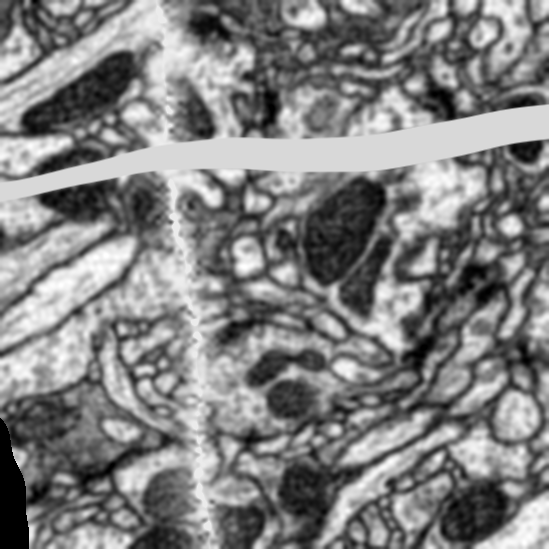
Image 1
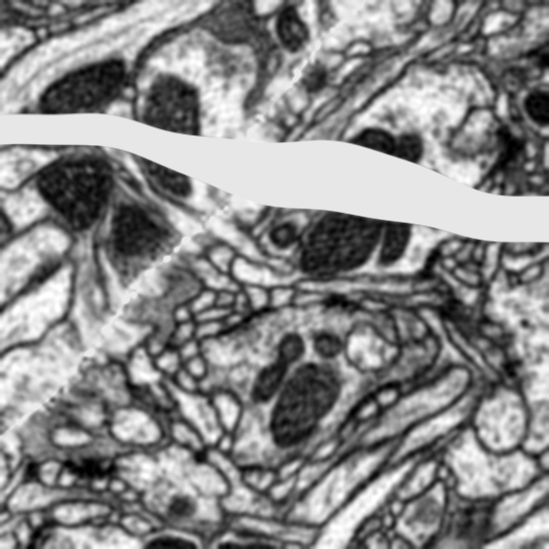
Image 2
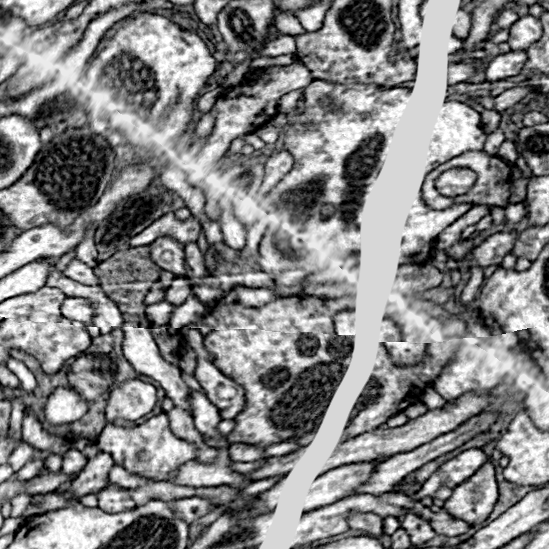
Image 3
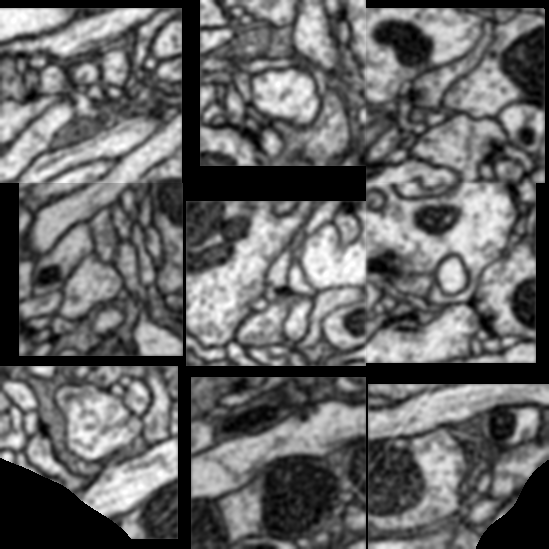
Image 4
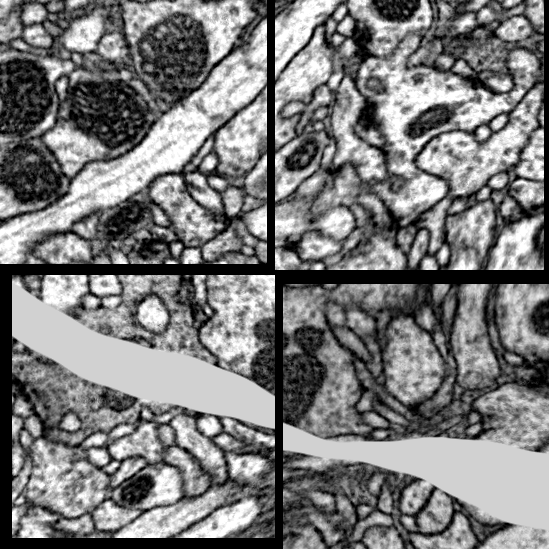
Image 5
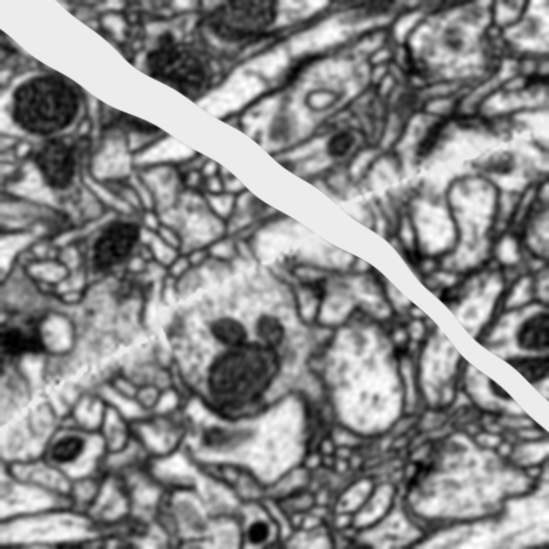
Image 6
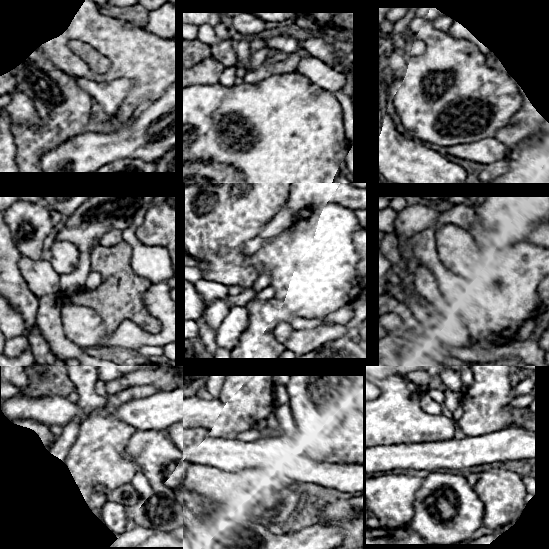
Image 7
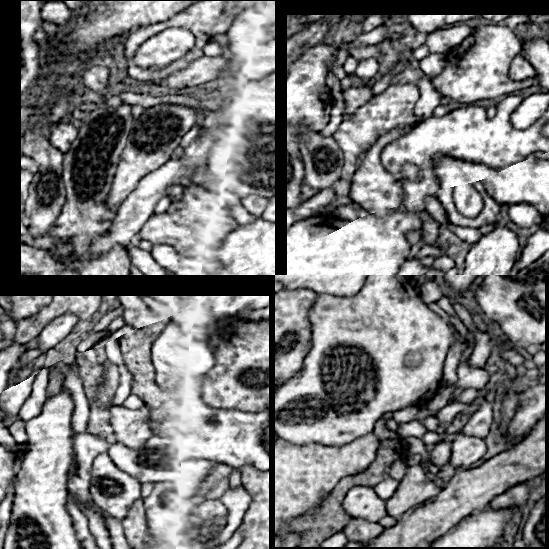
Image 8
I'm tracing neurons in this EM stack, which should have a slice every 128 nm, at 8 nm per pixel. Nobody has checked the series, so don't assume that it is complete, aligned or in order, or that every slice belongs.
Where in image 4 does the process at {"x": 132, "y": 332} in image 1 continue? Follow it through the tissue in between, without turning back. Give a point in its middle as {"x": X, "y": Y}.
{"x": 198, "y": 434}

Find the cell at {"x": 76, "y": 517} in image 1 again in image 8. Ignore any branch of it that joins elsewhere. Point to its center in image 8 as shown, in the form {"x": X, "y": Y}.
{"x": 130, "y": 426}

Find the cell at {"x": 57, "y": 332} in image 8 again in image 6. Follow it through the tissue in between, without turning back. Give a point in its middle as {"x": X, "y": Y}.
{"x": 49, "y": 271}

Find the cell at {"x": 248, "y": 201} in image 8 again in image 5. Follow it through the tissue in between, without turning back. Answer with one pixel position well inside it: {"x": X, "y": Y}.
{"x": 284, "y": 171}

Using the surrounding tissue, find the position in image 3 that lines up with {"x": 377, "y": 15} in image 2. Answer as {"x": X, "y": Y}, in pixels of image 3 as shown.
{"x": 335, "y": 55}

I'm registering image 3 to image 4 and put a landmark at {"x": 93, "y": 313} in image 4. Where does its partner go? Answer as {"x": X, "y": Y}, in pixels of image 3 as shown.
{"x": 129, "y": 418}

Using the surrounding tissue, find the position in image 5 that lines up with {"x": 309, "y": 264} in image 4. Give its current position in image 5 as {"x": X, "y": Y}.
{"x": 315, "y": 243}

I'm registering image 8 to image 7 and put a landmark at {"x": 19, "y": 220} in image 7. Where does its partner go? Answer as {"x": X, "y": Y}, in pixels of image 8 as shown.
{"x": 123, "y": 504}

